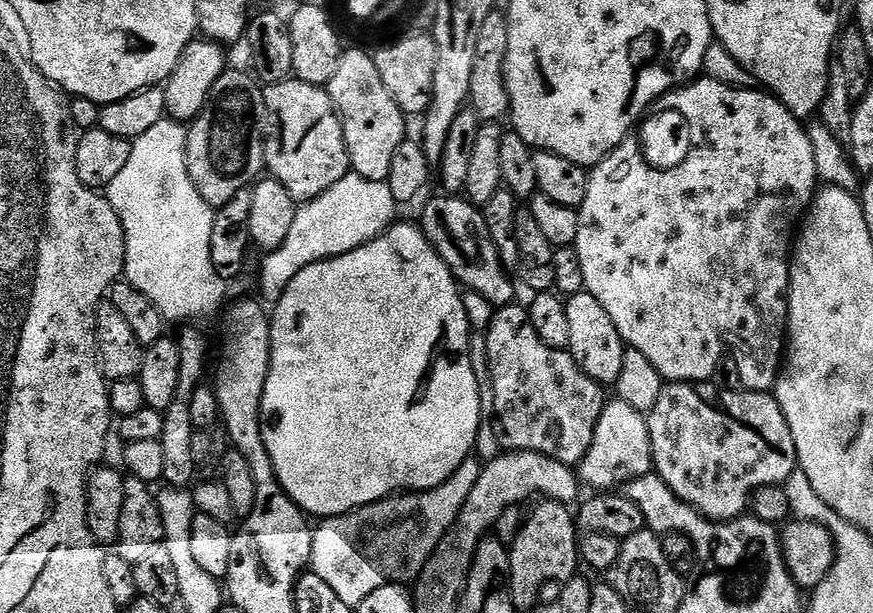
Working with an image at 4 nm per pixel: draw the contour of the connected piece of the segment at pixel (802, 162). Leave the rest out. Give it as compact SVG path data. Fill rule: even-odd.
M697 78L683 88L668 92L660 97L658 108L661 108L661 112L653 111L643 121L644 137L640 144L636 138L625 140L601 164L595 165L589 171L586 202L582 202L578 210L578 238L574 245L578 260L582 262L585 289L591 296L598 298L598 302L602 302L602 310L610 314L610 322L614 322L625 345L638 350L638 354L646 354L654 370L658 370L658 374L665 381L711 381L716 367L720 364L720 352L729 348L736 352L740 380L744 383L741 385L749 392L771 393L781 375L782 361L786 356L790 253L794 247L798 225L811 208L818 191L814 147L808 137L809 129L782 101L767 91L731 88L728 84L707 78Z

